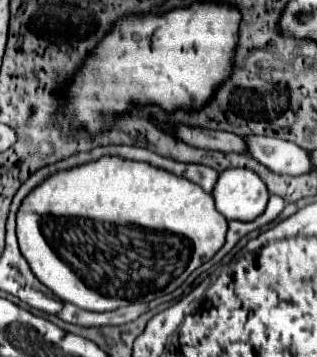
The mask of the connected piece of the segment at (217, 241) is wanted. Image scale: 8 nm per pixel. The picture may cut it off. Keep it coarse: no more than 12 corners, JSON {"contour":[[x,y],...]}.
{"contour":[[117,157],[51,175],[19,247],[59,299],[113,311],[223,247],[201,187]]}

